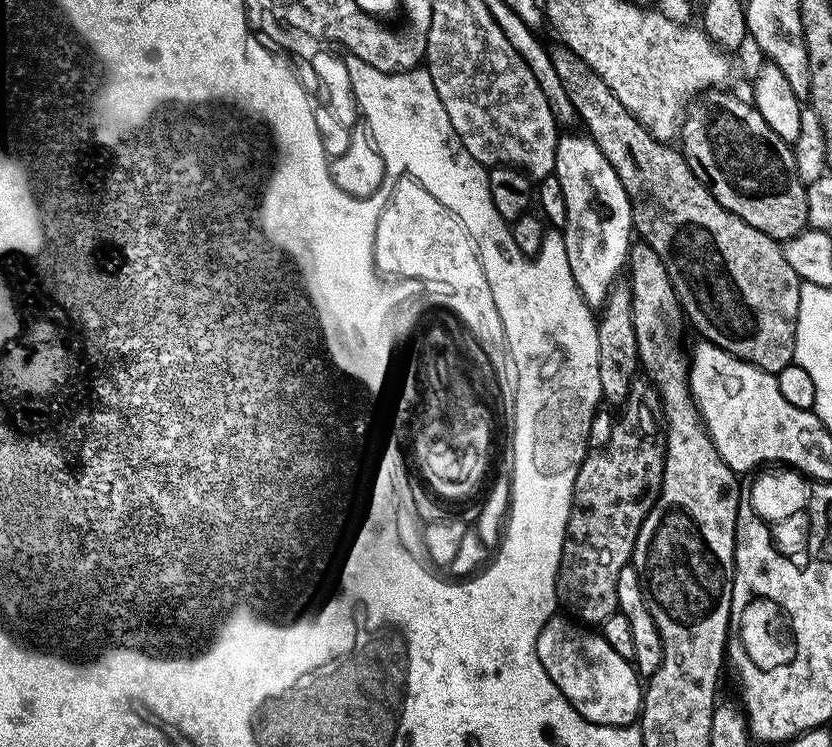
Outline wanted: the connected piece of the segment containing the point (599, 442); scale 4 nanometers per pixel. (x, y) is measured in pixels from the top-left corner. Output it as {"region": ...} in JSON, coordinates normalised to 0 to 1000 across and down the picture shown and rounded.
{"region":[[[766,506],[757,517],[757,527],[744,552],[745,558],[734,562],[726,549],[721,549],[712,562],[707,605],[690,645],[688,687],[683,695],[683,714],[678,718],[678,735],[668,770],[668,802],[677,818],[707,838],[720,838],[728,827],[733,827],[733,822],[743,818],[743,768],[756,759],[767,710],[793,664],[798,633],[803,580],[798,566],[798,539],[788,515],[778,506]]]}

